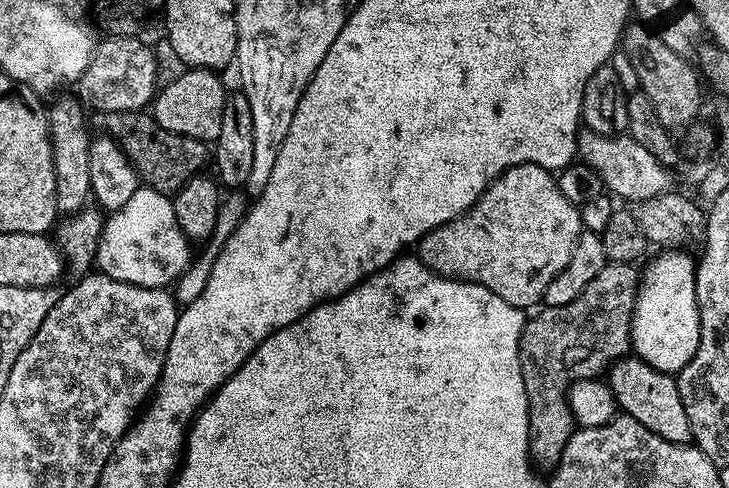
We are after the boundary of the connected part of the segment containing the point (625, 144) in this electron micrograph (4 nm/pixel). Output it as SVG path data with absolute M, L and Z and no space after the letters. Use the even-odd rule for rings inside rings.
M591 130L581 131L578 137L578 156L600 177L603 187L613 197L621 196L624 200L639 202L669 191L669 169L660 164L658 158L654 158L654 154L646 150L646 146L639 144L630 135L603 136Z

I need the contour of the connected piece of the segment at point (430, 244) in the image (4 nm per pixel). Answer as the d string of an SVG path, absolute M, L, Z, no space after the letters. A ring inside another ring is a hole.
M516 164L513 168L505 168L491 184L488 189L483 192L472 206L465 210L460 216L455 216L452 220L446 222L442 226L438 226L432 232L427 232L418 242L418 259L429 268L432 272L436 272L439 276L450 276L453 280L471 280L474 284L481 284L490 289L494 294L498 294L498 298L502 298L506 302L510 302L516 308L525 310L531 309L531 304L539 305L541 303L546 286L551 282L552 278L564 269L566 262L570 260L570 254L576 245L576 239L580 237L582 225L580 222L580 209L577 205L570 202L570 198L566 198L566 194L562 194L557 177L553 175L547 168L543 168L538 164Z

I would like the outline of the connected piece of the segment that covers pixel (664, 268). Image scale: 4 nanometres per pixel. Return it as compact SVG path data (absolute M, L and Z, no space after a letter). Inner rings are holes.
M664 250L661 256L656 256L648 264L648 269L643 269L640 277L640 286L636 290L636 305L632 311L632 347L631 351L635 353L639 359L645 360L650 366L654 366L654 370L666 372L669 374L678 374L690 362L690 358L694 358L694 354L698 350L698 342L700 341L700 311L698 310L698 298L696 297L696 265L695 259L684 253L684 250Z

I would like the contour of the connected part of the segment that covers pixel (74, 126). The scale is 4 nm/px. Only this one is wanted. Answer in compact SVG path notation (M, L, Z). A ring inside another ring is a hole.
M57 95L51 105L47 105L48 137L52 143L52 161L54 162L54 186L56 187L56 210L60 214L80 211L89 203L90 182L90 148L91 139L88 128L84 125L86 109L75 95Z

